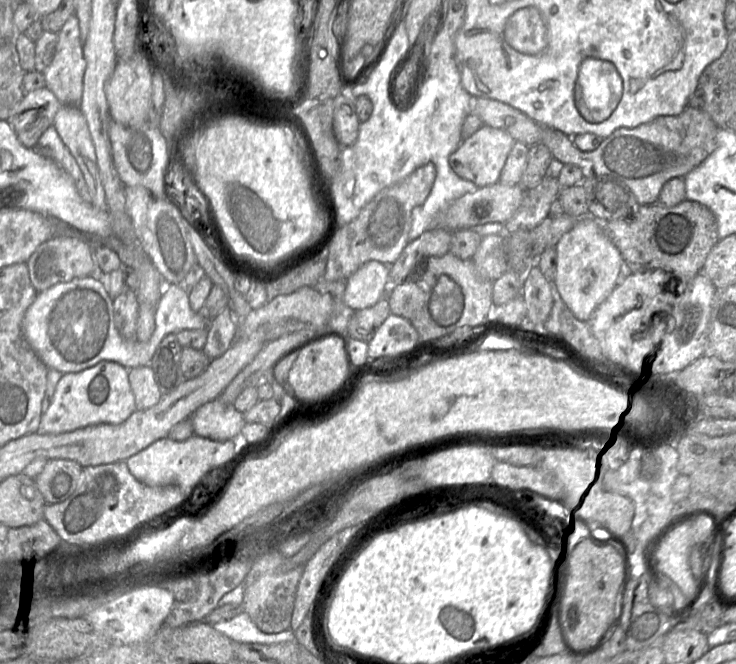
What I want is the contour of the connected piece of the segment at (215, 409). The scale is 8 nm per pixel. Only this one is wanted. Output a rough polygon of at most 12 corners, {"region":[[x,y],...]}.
{"region":[[216,398],[190,416],[197,436],[237,437],[243,414]]}

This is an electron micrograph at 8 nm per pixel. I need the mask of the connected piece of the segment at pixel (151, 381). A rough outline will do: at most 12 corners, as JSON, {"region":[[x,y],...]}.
{"region":[[152,368],[129,370],[136,410],[156,405],[162,394]]}

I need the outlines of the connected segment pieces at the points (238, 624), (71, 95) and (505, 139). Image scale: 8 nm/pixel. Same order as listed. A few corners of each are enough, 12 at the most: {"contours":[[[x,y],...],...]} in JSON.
{"contours":[[[245,611],[211,625],[233,641],[261,644],[296,641],[290,628],[263,632]],[[79,20],[58,32],[46,87],[79,105],[85,68]],[[482,125],[449,156],[477,187],[499,182],[515,140]]]}

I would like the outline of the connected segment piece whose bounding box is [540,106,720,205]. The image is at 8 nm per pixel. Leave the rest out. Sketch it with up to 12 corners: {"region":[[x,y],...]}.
{"region":[[702,109],[619,128],[592,151],[542,127],[540,142],[584,178],[620,179],[657,202],[716,149]]}

